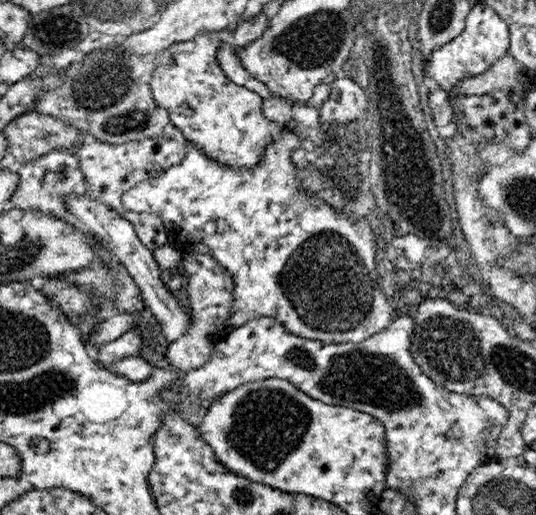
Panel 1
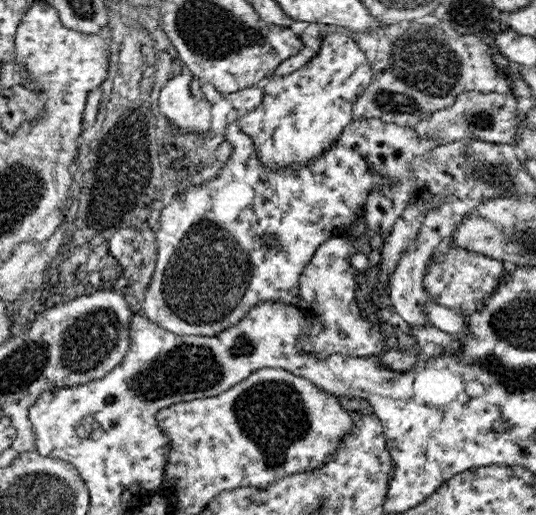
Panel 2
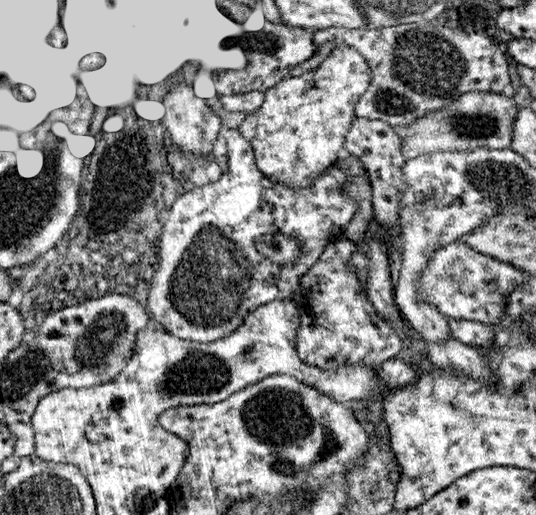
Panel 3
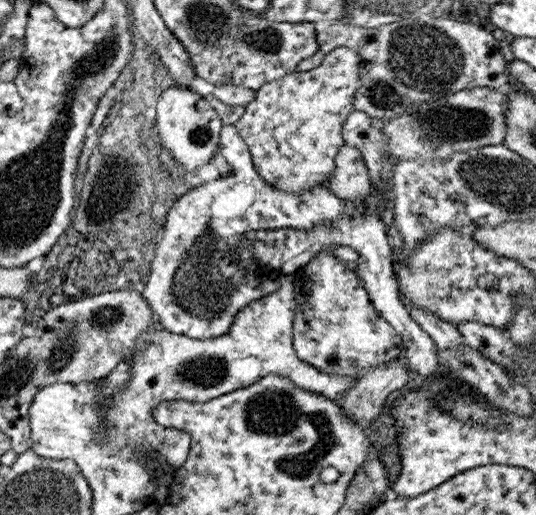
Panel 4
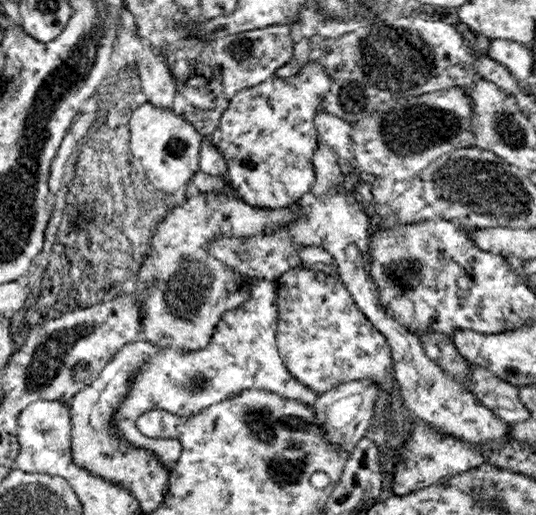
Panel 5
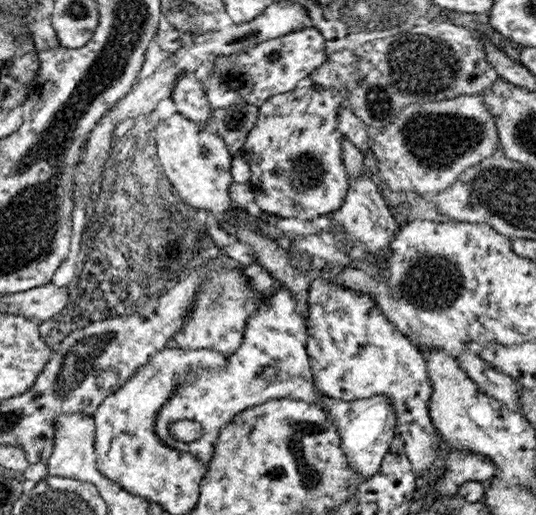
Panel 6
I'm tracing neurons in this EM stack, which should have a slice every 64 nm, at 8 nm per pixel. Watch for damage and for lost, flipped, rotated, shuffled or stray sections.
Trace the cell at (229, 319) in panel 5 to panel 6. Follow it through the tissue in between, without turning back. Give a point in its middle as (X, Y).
(272, 364)

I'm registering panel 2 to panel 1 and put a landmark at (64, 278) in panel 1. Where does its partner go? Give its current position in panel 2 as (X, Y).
(469, 260)

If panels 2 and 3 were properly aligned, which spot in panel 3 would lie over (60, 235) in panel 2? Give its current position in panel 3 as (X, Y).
(64, 240)

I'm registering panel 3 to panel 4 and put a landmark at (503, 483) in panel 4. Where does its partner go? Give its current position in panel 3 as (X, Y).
(507, 486)

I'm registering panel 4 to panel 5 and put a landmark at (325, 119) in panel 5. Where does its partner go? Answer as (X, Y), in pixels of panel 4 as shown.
(351, 114)

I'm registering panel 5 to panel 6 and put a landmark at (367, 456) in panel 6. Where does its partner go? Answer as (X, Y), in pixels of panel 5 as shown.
(340, 449)

